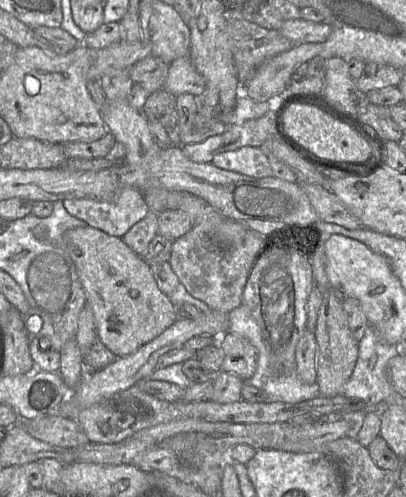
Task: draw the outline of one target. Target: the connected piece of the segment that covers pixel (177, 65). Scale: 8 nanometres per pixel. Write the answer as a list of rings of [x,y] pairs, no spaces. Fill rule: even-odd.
[[[189,54],[170,63],[163,88],[175,96],[189,93],[198,98],[202,95],[205,81],[192,65]]]

